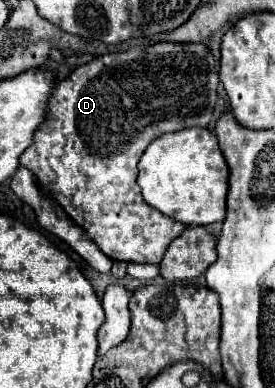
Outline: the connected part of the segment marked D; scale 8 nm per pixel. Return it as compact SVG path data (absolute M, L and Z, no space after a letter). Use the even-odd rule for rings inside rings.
M203 43L135 45L127 51L99 55L93 61L79 65L63 81L55 83L51 99L47 101L45 121L35 131L33 143L19 157L19 163L33 171L43 191L87 231L107 257L115 261L159 263L167 245L185 227L143 201L141 189L135 183L137 161L145 147L163 133L187 127L207 127L217 103L217 87L217 61L211 49Z

